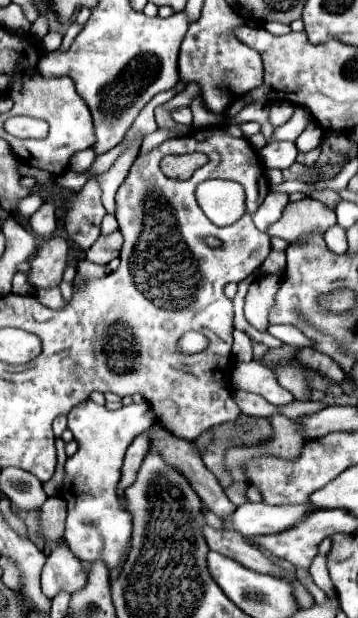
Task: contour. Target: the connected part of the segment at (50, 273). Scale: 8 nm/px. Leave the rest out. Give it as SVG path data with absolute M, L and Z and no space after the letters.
M52 237L44 241L36 255L32 257L32 285L36 289L48 289L58 287L62 281L62 273L66 267L70 243L64 237Z

